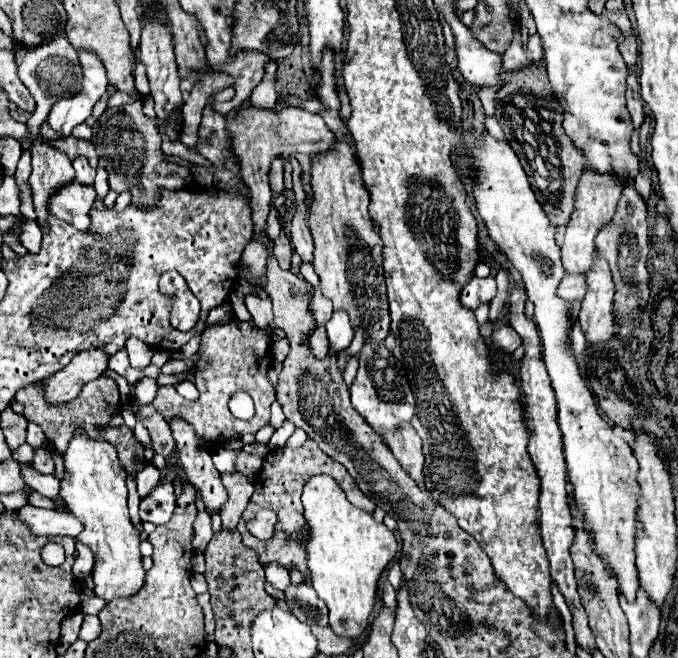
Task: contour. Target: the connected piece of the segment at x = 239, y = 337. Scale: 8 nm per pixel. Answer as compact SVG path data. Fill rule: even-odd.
M236 316L230 318L228 324L214 324L208 326L202 334L200 342L200 356L196 362L194 372L194 384L200 392L198 400L184 400L178 396L174 386L160 386L158 394L152 402L152 406L164 416L164 420L170 424L174 418L182 418L188 422L198 442L214 452L218 444L240 440L244 434L256 434L262 426L270 422L270 404L274 398L274 384L268 378L268 370L272 364L272 336L264 332L260 326L254 324L254 320L242 322ZM244 390L252 396L256 404L256 414L252 420L238 420L232 416L228 402L234 392Z

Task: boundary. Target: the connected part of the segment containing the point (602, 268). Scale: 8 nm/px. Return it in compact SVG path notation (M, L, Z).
M594 260L594 268L586 272L588 292L582 300L582 308L578 314L578 322L586 336L588 344L606 344L614 336L614 280L606 260Z

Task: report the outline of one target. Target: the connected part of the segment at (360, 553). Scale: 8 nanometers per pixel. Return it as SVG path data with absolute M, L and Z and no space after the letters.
M320 474L308 480L304 484L302 504L304 518L310 524L306 548L312 588L330 610L330 628L338 636L356 640L368 630L368 620L376 606L378 580L394 560L398 540L384 524L378 524L368 512L350 504L332 476Z

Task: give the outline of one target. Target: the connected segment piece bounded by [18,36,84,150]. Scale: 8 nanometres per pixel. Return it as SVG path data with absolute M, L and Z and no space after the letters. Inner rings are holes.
M56 36L50 42L44 42L36 48L26 50L24 60L18 66L18 72L20 72L20 80L24 82L24 86L30 90L30 94L36 100L36 110L34 110L32 118L26 122L28 128L30 128L30 136L24 138L24 142L22 142L22 148L26 150L31 147L33 139L38 136L38 128L46 120L50 108L62 98L76 96L76 92L80 92L80 88L82 88L82 78L84 76L82 76L78 52L72 48L72 44L64 36Z

